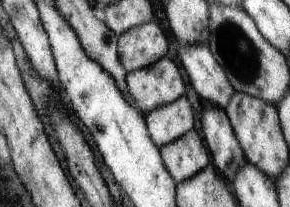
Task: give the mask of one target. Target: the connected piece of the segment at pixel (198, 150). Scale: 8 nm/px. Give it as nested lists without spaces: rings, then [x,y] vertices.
[[[196,129],[162,145],[160,152],[165,167],[177,182],[192,178],[210,164],[211,154],[208,154]]]

